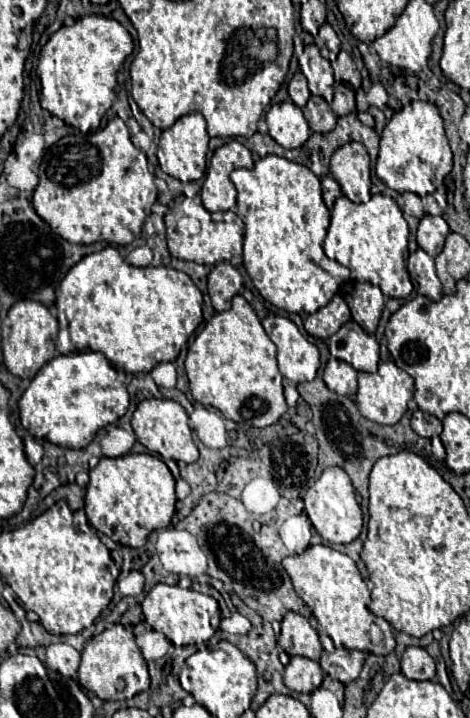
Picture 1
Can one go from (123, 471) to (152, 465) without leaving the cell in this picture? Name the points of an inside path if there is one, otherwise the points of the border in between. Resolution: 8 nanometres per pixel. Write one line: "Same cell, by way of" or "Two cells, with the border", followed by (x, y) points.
Same cell, by way of (138, 461)

